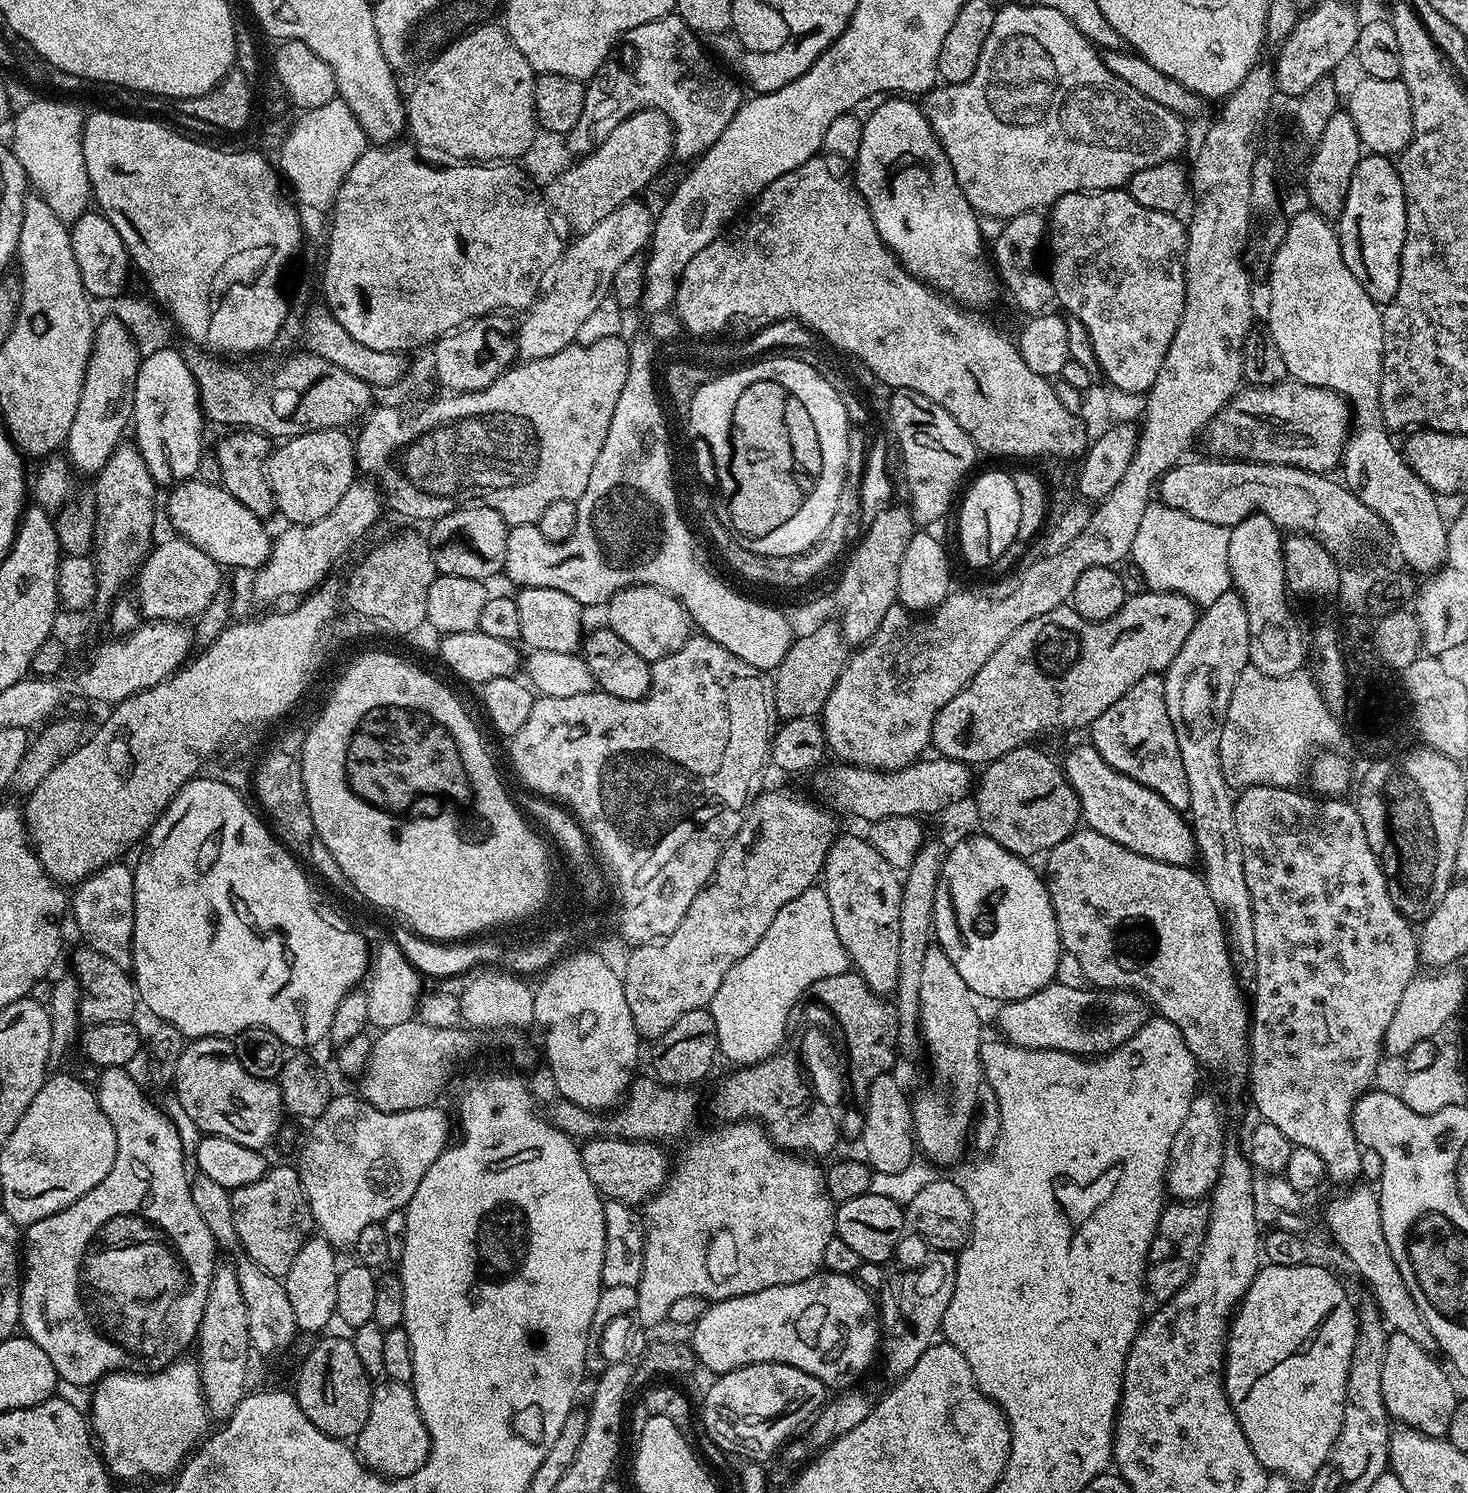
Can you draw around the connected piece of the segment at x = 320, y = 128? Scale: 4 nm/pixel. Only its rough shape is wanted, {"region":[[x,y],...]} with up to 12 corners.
{"region":[[337,98],[278,149],[299,207],[329,211],[369,144]]}

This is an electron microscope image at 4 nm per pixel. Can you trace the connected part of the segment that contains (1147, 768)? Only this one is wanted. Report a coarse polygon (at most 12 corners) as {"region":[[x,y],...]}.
{"region":[[1164,677],[1134,682],[1090,725],[1114,770],[1187,813]]}

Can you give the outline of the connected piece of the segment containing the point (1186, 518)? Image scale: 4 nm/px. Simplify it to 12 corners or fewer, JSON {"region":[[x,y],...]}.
{"region":[[1149,503],[1134,564],[1198,606],[1233,587],[1230,531]]}

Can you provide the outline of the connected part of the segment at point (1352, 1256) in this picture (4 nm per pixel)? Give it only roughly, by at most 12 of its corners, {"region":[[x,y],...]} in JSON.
{"region":[[1357,1182],[1324,1208],[1337,1246],[1385,1325],[1435,1353],[1402,1282],[1377,1189]]}

